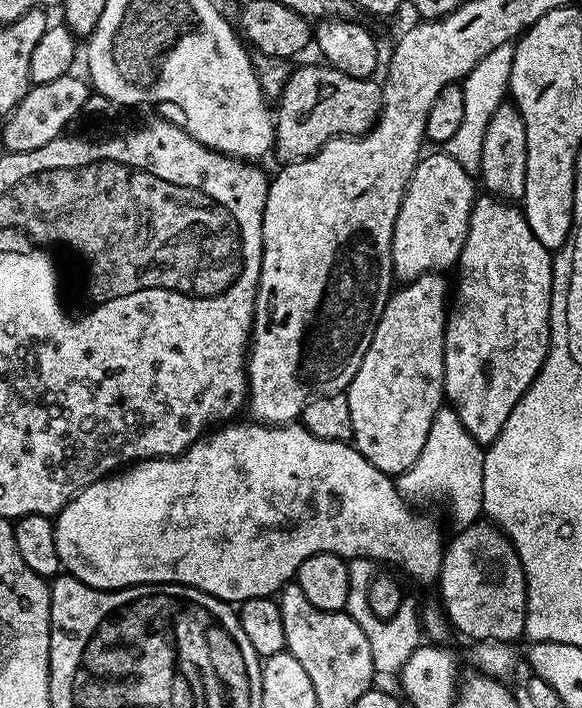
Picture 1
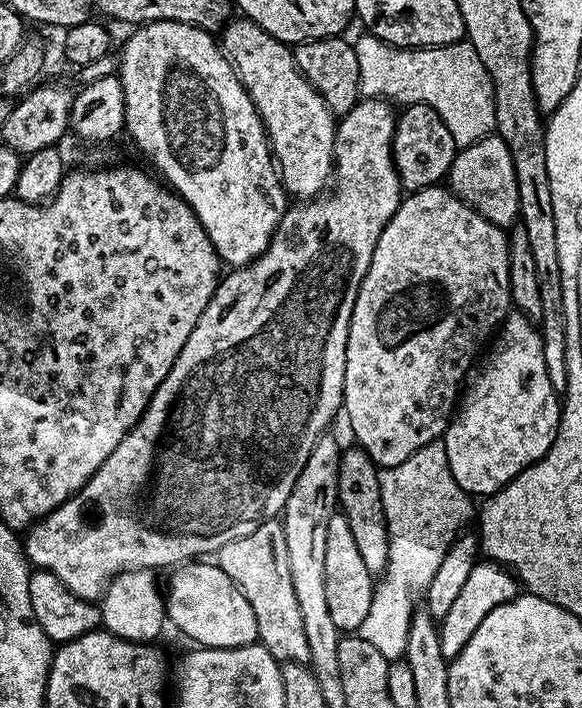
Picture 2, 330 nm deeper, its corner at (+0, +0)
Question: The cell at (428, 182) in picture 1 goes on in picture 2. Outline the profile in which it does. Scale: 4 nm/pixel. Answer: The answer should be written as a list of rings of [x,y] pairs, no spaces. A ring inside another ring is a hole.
[[[484,136],[478,142],[459,149],[448,171],[446,184],[494,226],[508,230],[517,223],[520,214],[518,178],[514,178],[514,158],[510,158],[510,150],[506,150],[506,142],[502,142],[500,136]]]

